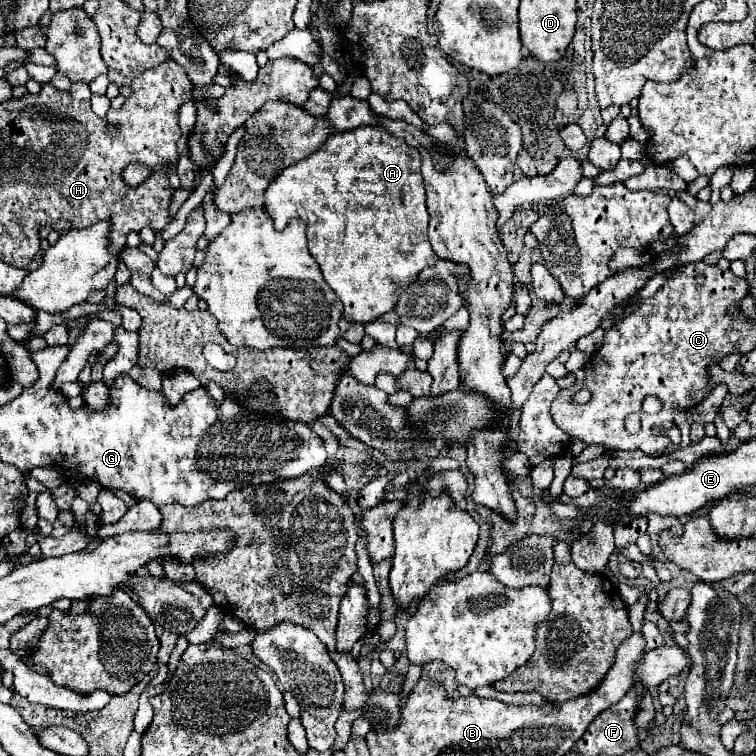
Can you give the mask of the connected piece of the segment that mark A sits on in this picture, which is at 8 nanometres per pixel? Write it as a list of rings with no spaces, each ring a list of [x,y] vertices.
[[[362,126],[356,130],[348,130],[348,132],[334,132],[328,136],[328,140],[318,148],[318,152],[312,152],[310,156],[306,156],[304,160],[288,166],[276,180],[272,180],[272,184],[266,188],[264,192],[264,208],[266,212],[272,216],[274,220],[274,228],[280,230],[284,228],[292,218],[302,218],[306,222],[306,230],[308,230],[308,246],[310,246],[310,254],[314,256],[314,260],[320,264],[320,270],[324,274],[324,280],[330,284],[330,288],[338,294],[338,298],[344,304],[344,318],[350,322],[358,322],[358,324],[366,324],[372,322],[374,318],[394,310],[400,294],[408,288],[410,282],[414,282],[420,274],[422,268],[433,266],[436,262],[436,255],[428,240],[428,212],[426,212],[426,190],[422,184],[422,176],[420,176],[420,166],[422,166],[422,158],[420,152],[412,146],[408,146],[402,138],[394,138],[392,134],[384,132],[378,126]]]

